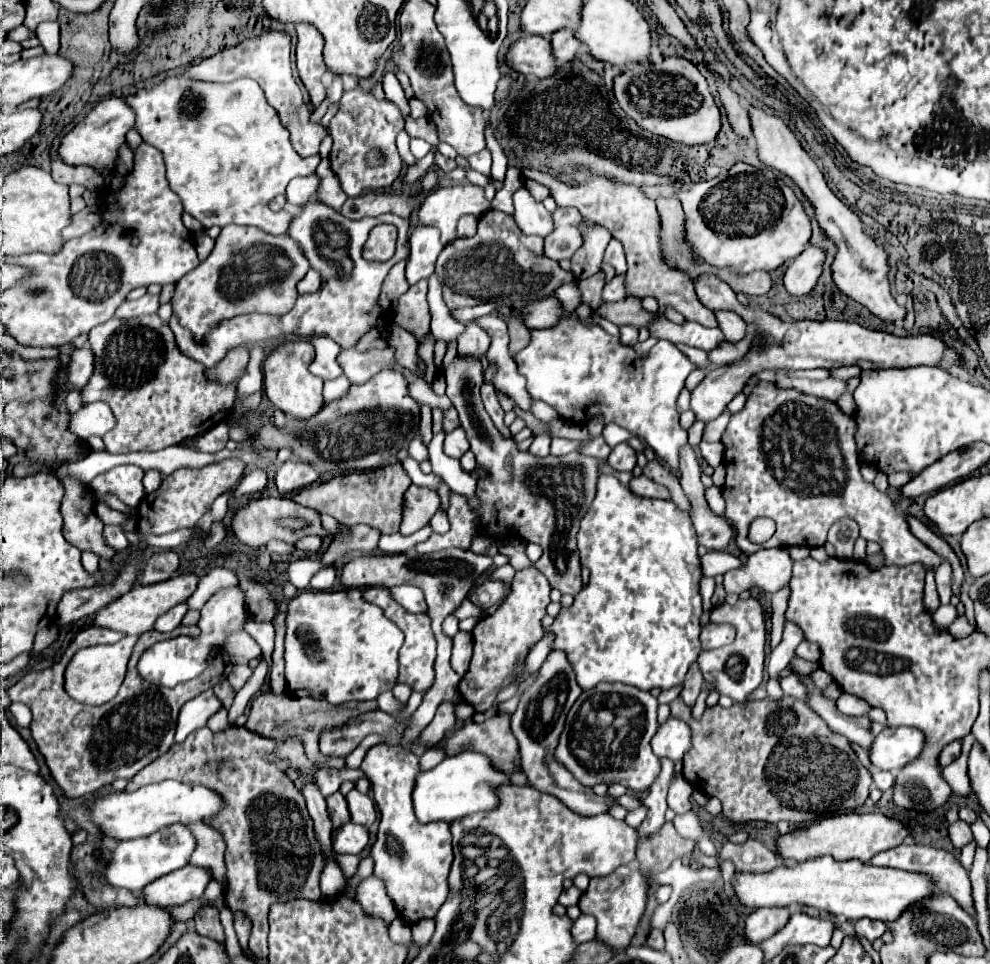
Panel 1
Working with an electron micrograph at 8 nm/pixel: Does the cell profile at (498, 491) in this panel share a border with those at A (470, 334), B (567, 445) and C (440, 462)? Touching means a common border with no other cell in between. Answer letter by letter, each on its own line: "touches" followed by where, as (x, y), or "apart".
A: touches (469, 353)
B: touches (563, 455)
C: touches (467, 498)

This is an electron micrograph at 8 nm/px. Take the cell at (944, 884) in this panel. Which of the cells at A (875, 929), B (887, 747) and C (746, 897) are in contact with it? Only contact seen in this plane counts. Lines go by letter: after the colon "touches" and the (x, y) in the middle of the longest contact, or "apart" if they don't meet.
A: apart
B: apart
C: touches (907, 871)

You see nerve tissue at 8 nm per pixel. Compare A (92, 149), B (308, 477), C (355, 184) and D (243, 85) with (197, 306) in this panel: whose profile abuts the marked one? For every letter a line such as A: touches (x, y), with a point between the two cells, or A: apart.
A: apart
B: apart
C: apart
D: touches (255, 227)

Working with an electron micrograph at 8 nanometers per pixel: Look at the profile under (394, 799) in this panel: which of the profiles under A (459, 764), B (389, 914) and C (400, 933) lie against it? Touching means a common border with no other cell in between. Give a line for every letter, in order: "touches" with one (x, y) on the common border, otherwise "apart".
A: touches (414, 809)
B: touches (386, 893)
C: touches (404, 921)

